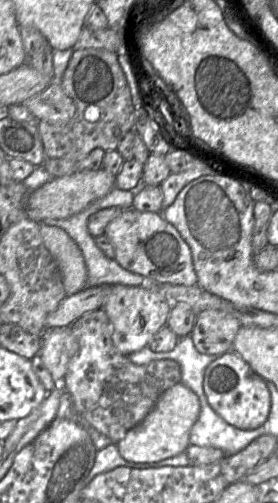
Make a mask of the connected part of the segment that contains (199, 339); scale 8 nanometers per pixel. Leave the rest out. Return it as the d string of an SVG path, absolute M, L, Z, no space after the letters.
M207 309L197 312L191 337L200 353L222 355L233 347L241 326L238 319L228 312Z

